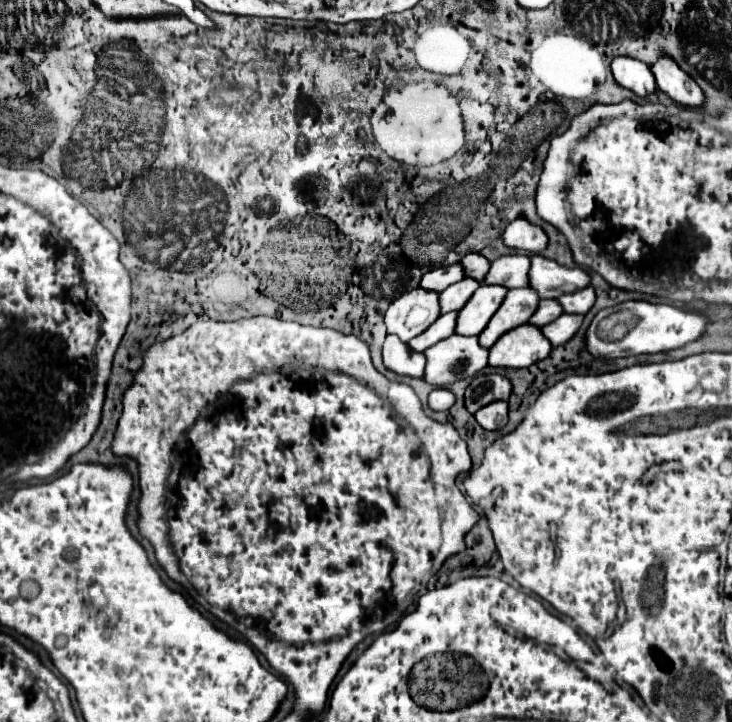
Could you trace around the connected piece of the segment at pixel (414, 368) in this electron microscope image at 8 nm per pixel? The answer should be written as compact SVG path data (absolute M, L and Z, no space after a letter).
M386 336L382 360L386 370L398 374L398 376L410 376L410 378L422 378L424 372L424 360L422 354L410 352L404 342L398 340L398 336Z

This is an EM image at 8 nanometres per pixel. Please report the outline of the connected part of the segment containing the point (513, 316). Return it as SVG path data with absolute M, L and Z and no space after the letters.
M514 288L508 290L502 306L496 310L496 314L490 318L484 332L478 336L478 342L484 348L490 348L502 334L508 330L522 326L528 322L528 318L534 314L534 308L538 304L538 296L530 292L530 288Z

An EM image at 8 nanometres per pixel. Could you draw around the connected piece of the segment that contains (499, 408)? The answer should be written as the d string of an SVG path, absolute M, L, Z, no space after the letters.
M498 400L494 404L488 404L486 408L480 408L476 412L476 422L484 430L500 430L500 428L504 428L506 422L508 422L508 404Z

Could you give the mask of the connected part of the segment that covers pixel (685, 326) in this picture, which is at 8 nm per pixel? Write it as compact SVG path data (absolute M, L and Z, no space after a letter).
M632 300L632 302L624 302L620 306L616 306L616 310L628 310L636 316L636 324L634 328L616 342L602 342L596 336L596 326L598 320L592 320L592 324L586 330L586 348L590 350L590 354L594 358L606 358L606 360L614 360L614 358L626 358L626 356L640 356L640 354L656 354L656 352L668 352L674 348L680 348L692 340L696 340L704 328L708 326L706 316L696 314L696 312L682 312L676 306L670 304L650 304L644 300Z

